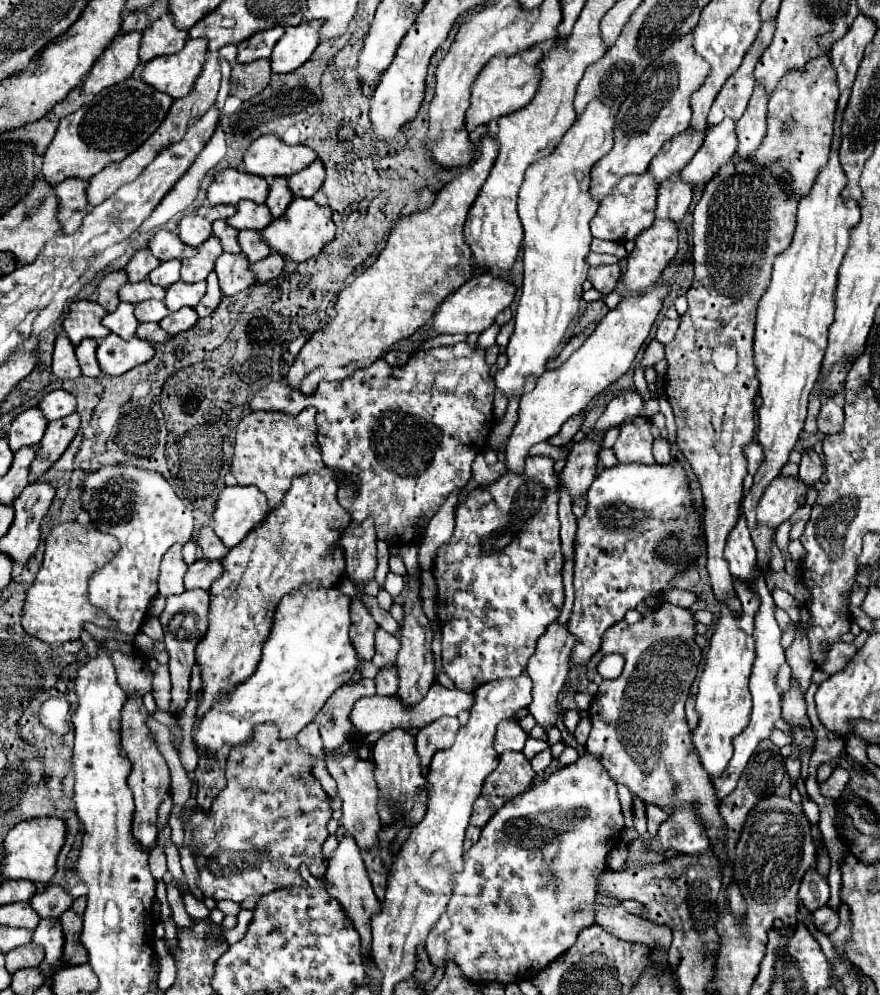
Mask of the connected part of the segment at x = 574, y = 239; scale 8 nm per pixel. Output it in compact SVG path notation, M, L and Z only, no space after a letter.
M590 101L584 113L576 119L576 123L562 137L562 141L554 147L554 151L546 159L538 159L526 169L524 183L518 193L518 215L524 225L524 285L522 285L522 297L518 303L516 319L514 319L516 329L506 349L508 365L494 375L496 387L502 389L506 395L514 391L522 393L526 375L532 373L542 375L546 371L544 369L546 361L560 353L566 341L566 329L570 327L572 319L578 315L582 283L586 281L588 275L586 257L590 253L590 241L592 241L590 221L600 207L600 201L596 201L590 193L590 181L592 181L590 171L594 163L612 149L614 125L616 125L616 117L612 115L610 107L602 105L600 101Z

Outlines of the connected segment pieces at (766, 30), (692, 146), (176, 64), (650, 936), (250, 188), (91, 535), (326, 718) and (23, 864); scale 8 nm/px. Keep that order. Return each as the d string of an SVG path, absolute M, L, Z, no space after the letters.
M770 19L770 23L762 23L762 27L756 35L756 41L748 49L742 65L722 85L722 89L720 89L718 97L714 99L712 109L708 113L710 125L714 121L722 121L724 117L732 117L732 119L742 117L742 113L752 97L752 89L754 89L754 67L756 67L762 51L770 45L772 35L774 35L774 19Z
M706 125L706 129L702 131L686 129L674 135L674 139L666 141L662 151L650 163L650 171L654 173L658 183L664 183L670 175L680 173L682 167L686 167L686 163L694 157L694 151L698 151L698 147L702 145L702 139L706 137L708 127L710 125Z
M188 39L182 51L146 63L140 77L154 89L164 91L174 99L186 97L194 89L196 77L202 73L206 53L206 39Z
M622 905L598 909L596 921L610 933L614 933L618 939L630 943L644 943L650 949L664 949L668 951L672 942L672 931L666 925L656 925L650 921L644 921L642 917L630 915L624 911Z
M224 169L216 175L216 179L212 181L210 189L208 189L208 201L212 205L216 205L214 201L242 201L242 199L250 199L256 203L264 203L268 197L268 183L264 177L258 175L250 175L250 173L242 173L238 169Z
M62 523L54 527L46 539L44 563L38 571L34 587L28 589L22 627L28 635L50 643L62 645L66 641L80 639L84 623L94 623L100 627L114 627L104 611L94 609L88 601L88 579L94 571L104 567L118 553L118 541L112 535L98 531L94 525Z
M362 679L356 685L344 685L340 687L332 699L320 709L316 715L316 723L320 727L320 735L324 741L324 751L334 751L338 745L346 741L346 733L352 733L352 723L348 723L348 715L352 711L352 705L360 697L370 697L376 693L374 679Z
M58 817L30 819L18 823L14 829L10 829L10 833L2 843L6 849L6 857L2 865L4 879L28 879L46 885L56 873L56 859L64 841L66 841L66 823Z

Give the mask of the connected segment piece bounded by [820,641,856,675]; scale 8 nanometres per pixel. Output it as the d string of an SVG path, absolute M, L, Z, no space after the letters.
M834 643L834 647L830 647L828 651L828 659L826 663L820 667L820 671L828 673L828 675L834 675L838 673L840 669L844 669L844 665L850 661L850 657L856 653L856 647L852 643Z

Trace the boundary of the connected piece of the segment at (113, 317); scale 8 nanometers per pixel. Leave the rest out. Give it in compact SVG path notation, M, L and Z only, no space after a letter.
M120 303L114 313L108 313L102 319L102 325L108 327L112 333L120 335L122 339L132 339L136 335L136 327L138 327L138 321L134 317L134 305Z

